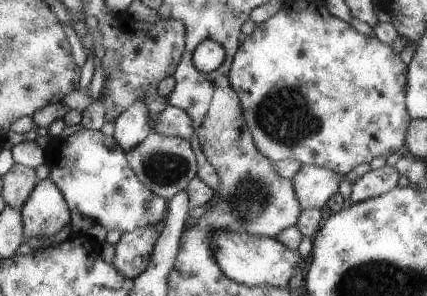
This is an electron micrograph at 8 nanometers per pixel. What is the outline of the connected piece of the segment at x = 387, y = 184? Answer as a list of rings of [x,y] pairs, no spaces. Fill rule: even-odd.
[[[393,166],[369,170],[356,179],[351,186],[349,201],[360,202],[389,191],[396,185],[397,173]]]

